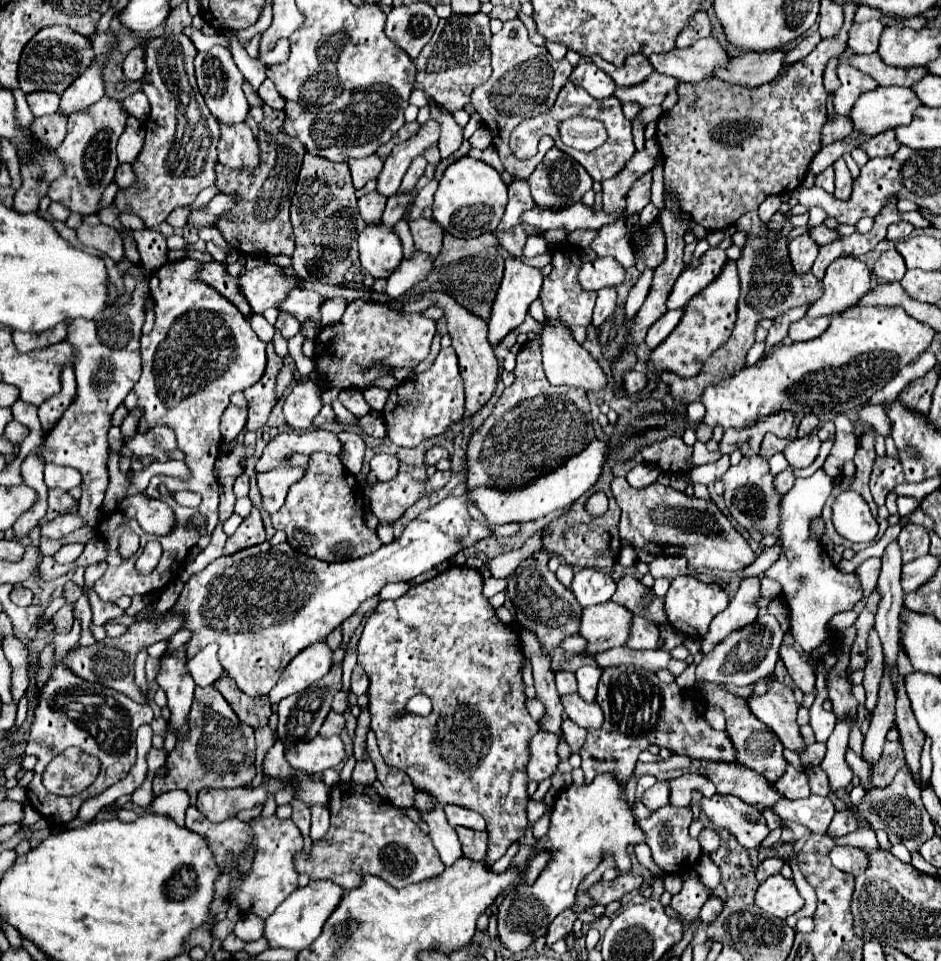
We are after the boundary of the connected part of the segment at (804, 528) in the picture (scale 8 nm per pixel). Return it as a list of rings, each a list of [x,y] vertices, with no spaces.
[[[815,471],[811,477],[807,479],[795,479],[795,485],[791,487],[791,491],[785,495],[785,499],[781,501],[781,555],[779,559],[765,571],[765,577],[771,577],[775,581],[779,581],[783,585],[783,595],[789,607],[789,621],[791,621],[791,635],[795,637],[795,641],[801,645],[801,649],[805,653],[811,653],[815,649],[819,649],[825,643],[833,641],[833,631],[831,631],[831,617],[841,613],[841,611],[849,611],[853,609],[861,599],[863,599],[863,589],[861,583],[857,579],[857,575],[843,575],[829,559],[827,553],[823,553],[823,548],[817,535],[811,533],[811,523],[813,519],[817,519],[821,515],[821,509],[829,497],[833,489],[833,479],[823,471]]]

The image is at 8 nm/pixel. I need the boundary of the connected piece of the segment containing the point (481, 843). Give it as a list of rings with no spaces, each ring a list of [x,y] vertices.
[[[457,827],[455,831],[463,845],[463,855],[473,861],[483,859],[487,851],[487,831],[469,831],[467,827]]]

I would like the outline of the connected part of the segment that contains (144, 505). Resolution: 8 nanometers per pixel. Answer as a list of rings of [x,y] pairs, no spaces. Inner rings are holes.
[[[143,493],[119,503],[125,515],[133,515],[141,529],[151,535],[169,535],[175,529],[175,511],[159,499],[149,499]]]

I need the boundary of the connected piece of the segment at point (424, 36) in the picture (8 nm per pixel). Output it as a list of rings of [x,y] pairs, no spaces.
[[[415,1],[411,5],[393,7],[387,15],[385,35],[399,45],[411,59],[429,43],[439,17],[427,1]]]

